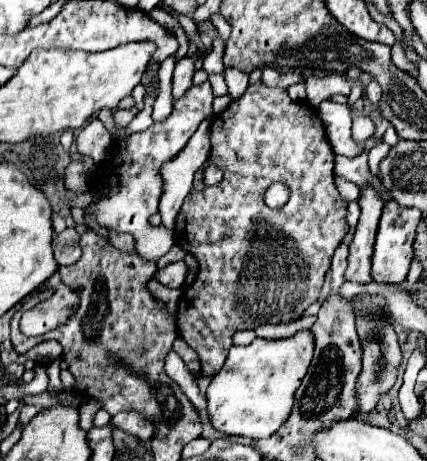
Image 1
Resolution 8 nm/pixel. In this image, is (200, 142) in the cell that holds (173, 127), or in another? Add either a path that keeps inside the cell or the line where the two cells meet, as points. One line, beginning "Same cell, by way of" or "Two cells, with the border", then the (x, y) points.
Two cells, with the border (162, 166), (166, 160), (173, 158), (186, 146), (188, 140), (194, 135), (194, 132), (196, 132), (198, 126), (204, 120), (212, 119)

